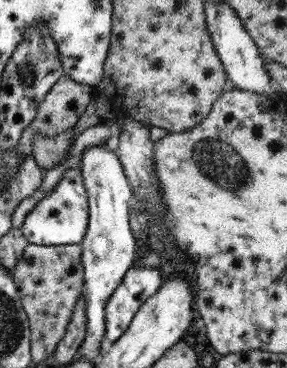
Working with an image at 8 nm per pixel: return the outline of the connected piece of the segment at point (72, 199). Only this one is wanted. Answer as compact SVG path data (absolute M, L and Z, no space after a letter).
M74 167L65 170L57 184L37 201L25 215L19 231L29 244L40 246L79 244L87 229L87 219L87 192L83 187L81 171Z

